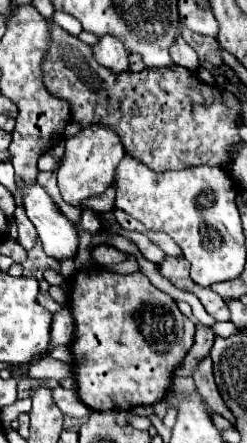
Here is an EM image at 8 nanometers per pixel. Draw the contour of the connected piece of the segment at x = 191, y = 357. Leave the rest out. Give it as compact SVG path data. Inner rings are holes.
M199 325L197 331L195 331L195 343L193 343L193 347L189 349L189 353L185 355L185 359L181 361L181 365L175 369L175 375L191 377L193 369L197 367L197 363L199 363L203 357L209 355L211 345L213 345L213 339L215 339L215 335L209 331L209 327Z

